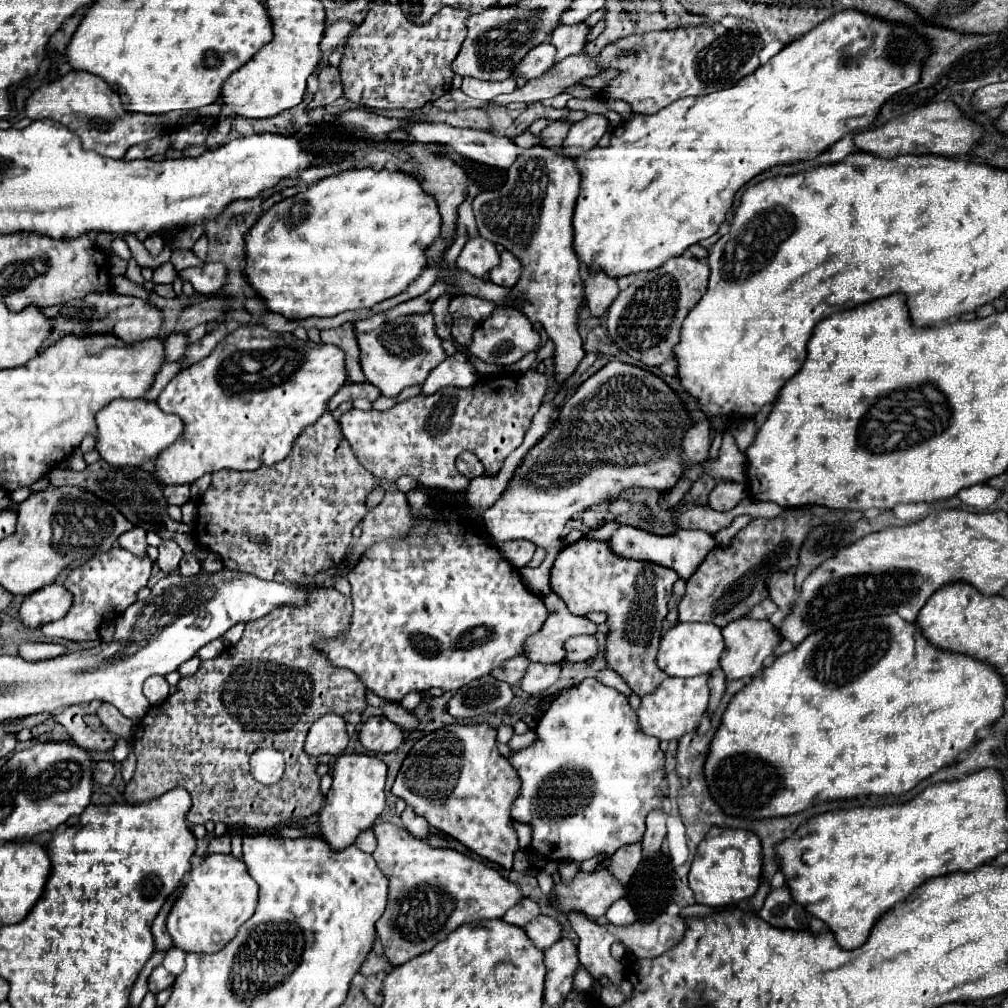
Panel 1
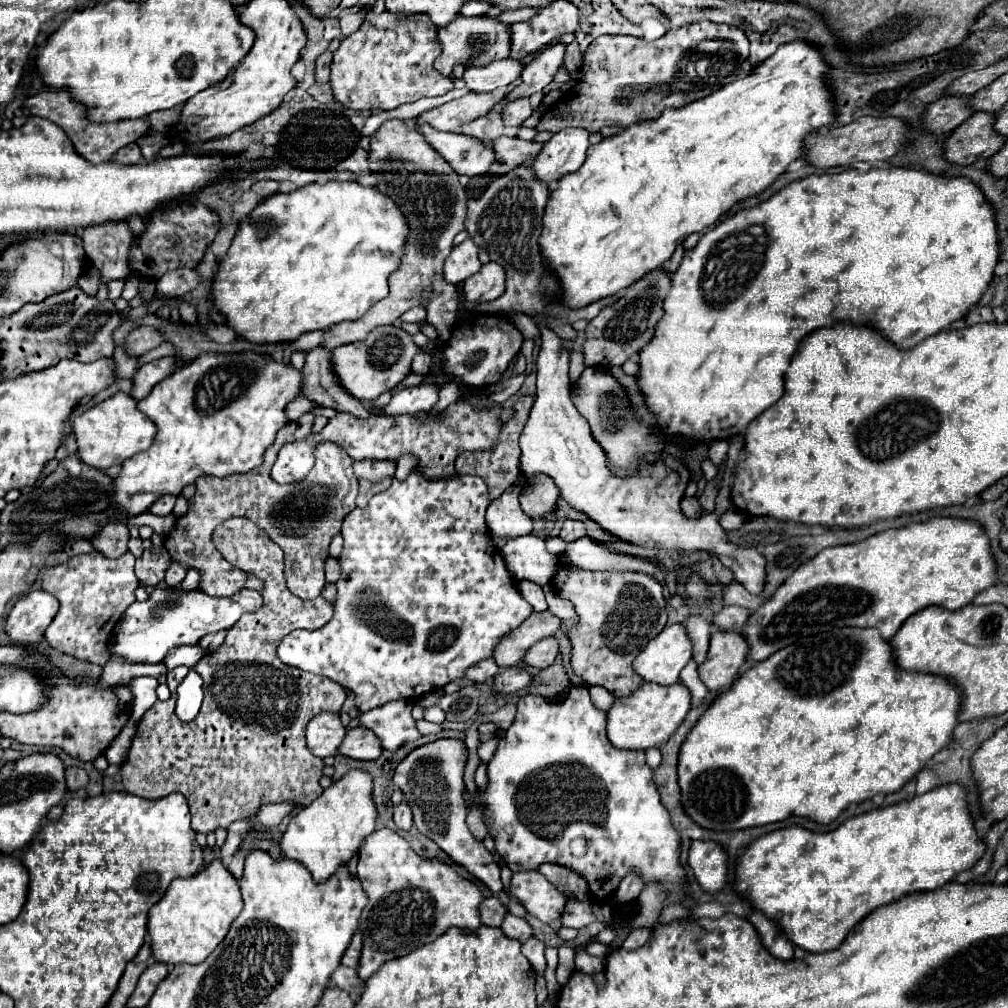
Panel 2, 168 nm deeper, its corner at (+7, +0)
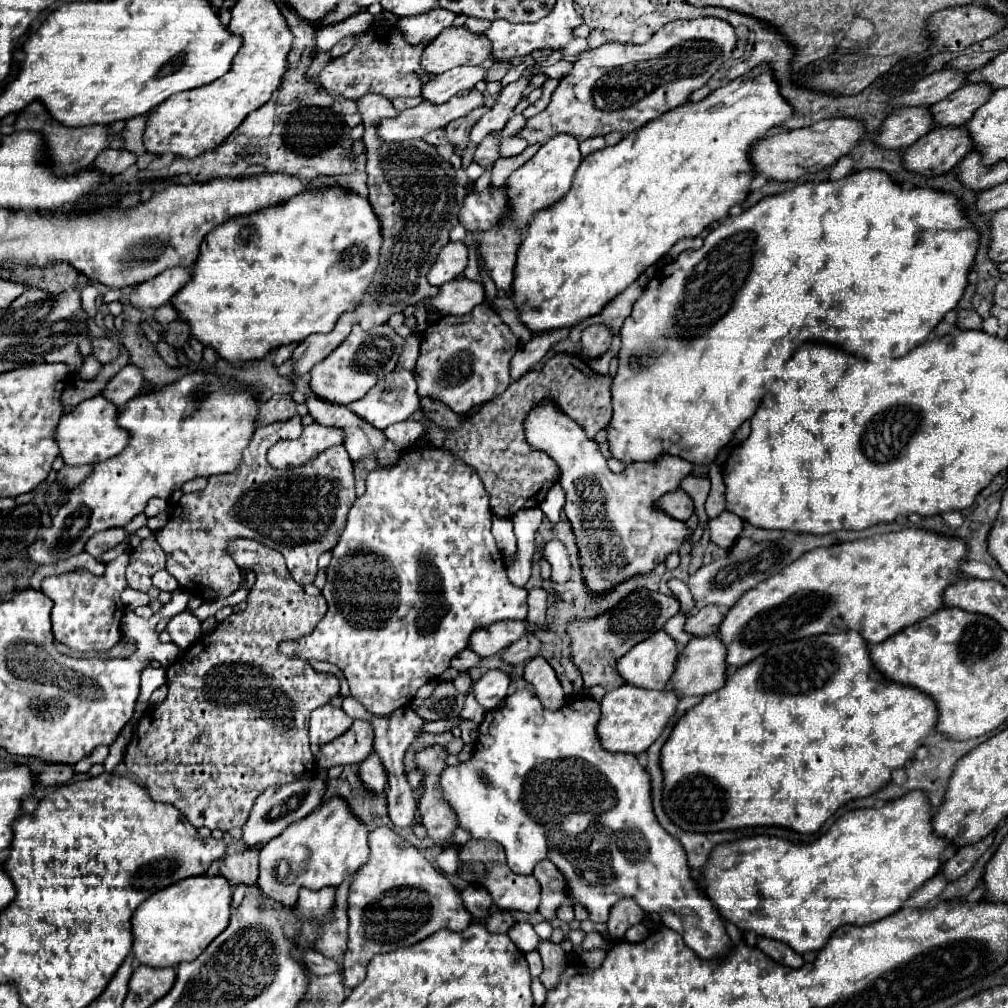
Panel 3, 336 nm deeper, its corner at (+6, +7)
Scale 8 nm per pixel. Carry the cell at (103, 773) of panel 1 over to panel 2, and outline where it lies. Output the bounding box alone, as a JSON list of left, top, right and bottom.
[66,767,88,791]

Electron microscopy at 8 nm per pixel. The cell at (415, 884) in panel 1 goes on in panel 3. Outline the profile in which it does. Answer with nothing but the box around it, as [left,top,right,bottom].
[343,826,471,988]

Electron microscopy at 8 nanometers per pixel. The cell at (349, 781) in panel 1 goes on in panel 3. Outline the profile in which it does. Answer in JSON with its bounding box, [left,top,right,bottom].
[257,796,367,904]

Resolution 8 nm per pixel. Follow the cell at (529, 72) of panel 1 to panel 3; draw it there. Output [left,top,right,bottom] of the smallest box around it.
[421,66,489,104]

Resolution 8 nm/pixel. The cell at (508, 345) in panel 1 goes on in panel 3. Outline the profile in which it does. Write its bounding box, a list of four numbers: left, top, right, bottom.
[415,302,519,414]

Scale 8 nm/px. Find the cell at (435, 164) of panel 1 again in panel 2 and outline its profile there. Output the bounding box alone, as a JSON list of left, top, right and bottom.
[320,119,466,349]

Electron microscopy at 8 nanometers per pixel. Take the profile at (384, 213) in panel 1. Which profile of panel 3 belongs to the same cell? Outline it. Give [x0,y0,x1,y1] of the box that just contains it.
[171,186,383,364]

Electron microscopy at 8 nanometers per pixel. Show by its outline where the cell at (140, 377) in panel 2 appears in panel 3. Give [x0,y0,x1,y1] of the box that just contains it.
[103,364,143,406]

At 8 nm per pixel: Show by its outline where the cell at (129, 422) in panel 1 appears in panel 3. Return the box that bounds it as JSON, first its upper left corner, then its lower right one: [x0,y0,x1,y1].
[57,394,131,466]

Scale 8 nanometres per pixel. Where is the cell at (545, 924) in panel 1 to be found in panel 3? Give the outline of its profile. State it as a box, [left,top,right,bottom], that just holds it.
[485,910,517,932]

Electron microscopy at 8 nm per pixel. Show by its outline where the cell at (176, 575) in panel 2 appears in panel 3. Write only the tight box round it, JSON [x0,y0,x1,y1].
[153,570,179,592]

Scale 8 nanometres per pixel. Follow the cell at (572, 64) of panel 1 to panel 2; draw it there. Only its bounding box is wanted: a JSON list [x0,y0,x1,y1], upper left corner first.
[416,85,514,131]

